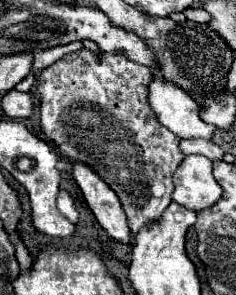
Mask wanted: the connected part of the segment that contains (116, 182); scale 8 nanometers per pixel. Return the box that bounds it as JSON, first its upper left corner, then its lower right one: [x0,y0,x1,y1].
[37,49,185,235]

